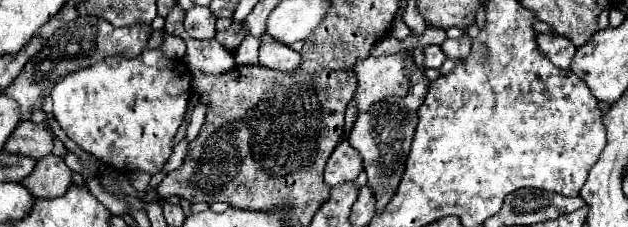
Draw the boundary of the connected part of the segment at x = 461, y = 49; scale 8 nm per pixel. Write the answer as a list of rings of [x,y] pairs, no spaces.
[[[464,33],[460,39],[446,39],[442,43],[442,51],[446,53],[448,59],[464,59],[470,53],[470,45],[472,45],[472,39]]]

